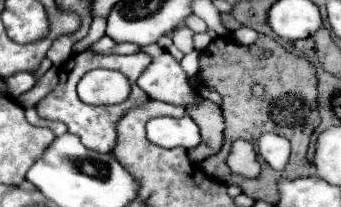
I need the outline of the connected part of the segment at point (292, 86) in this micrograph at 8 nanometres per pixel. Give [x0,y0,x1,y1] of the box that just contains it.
[199,37,319,185]

